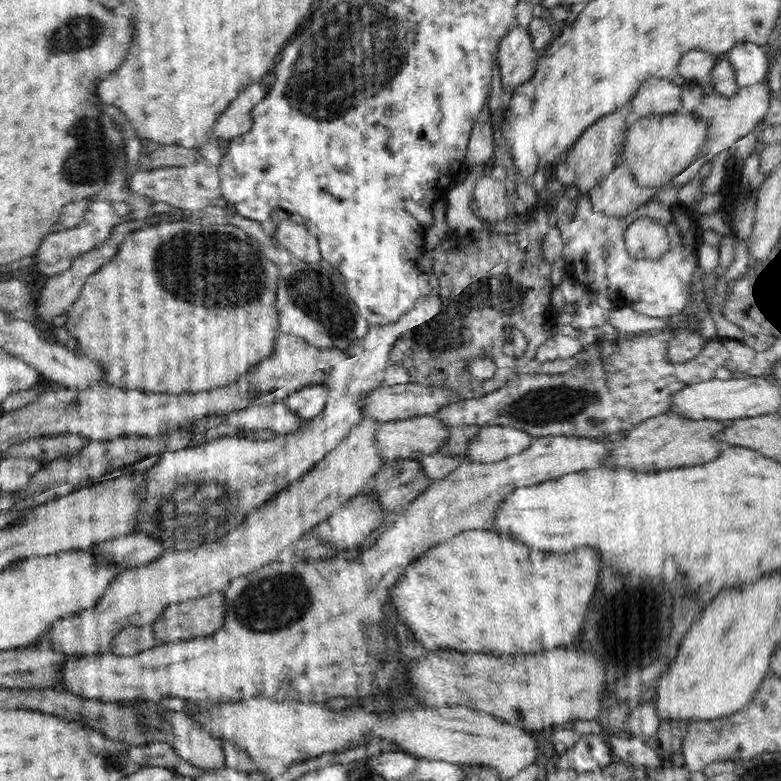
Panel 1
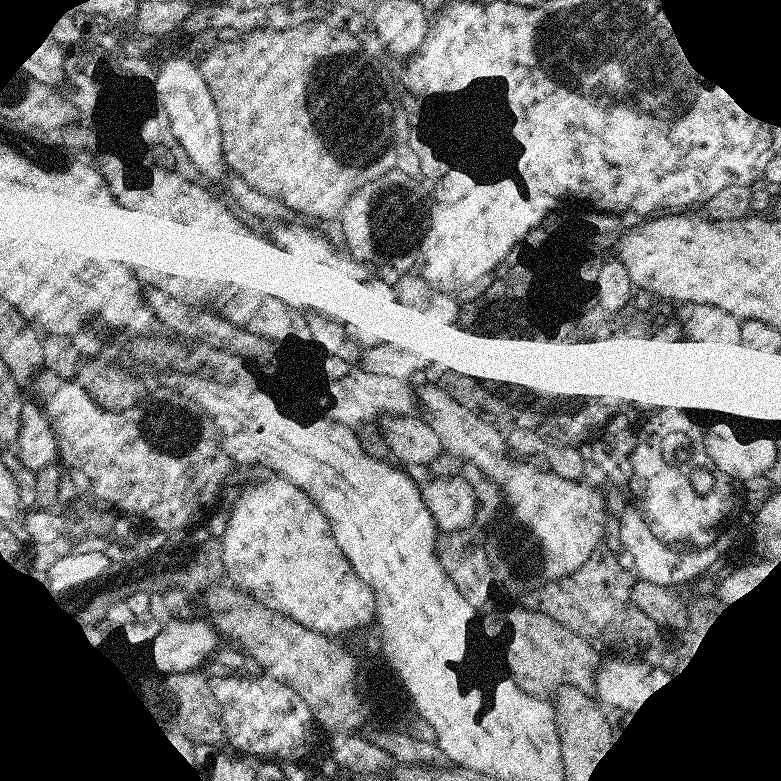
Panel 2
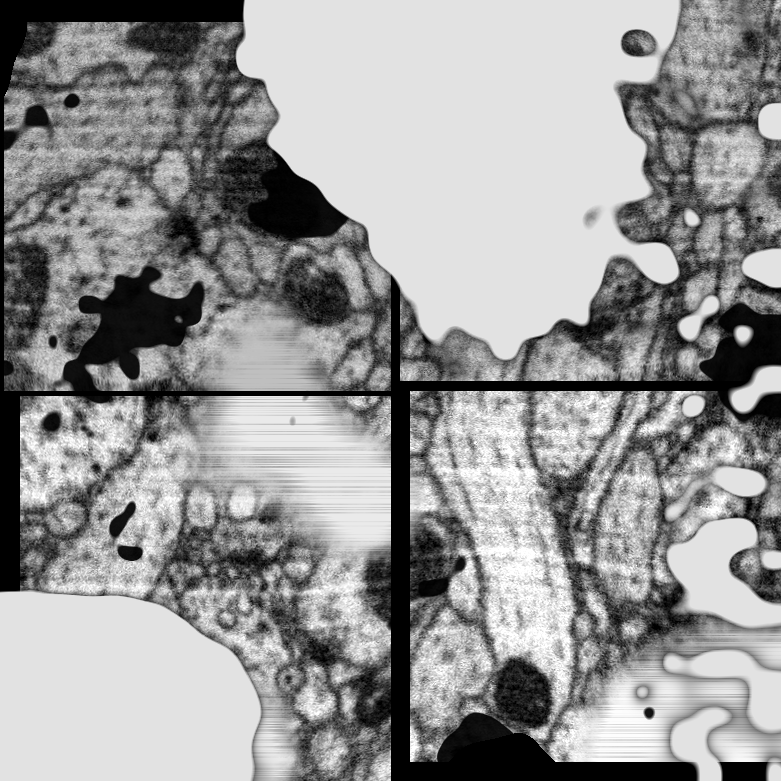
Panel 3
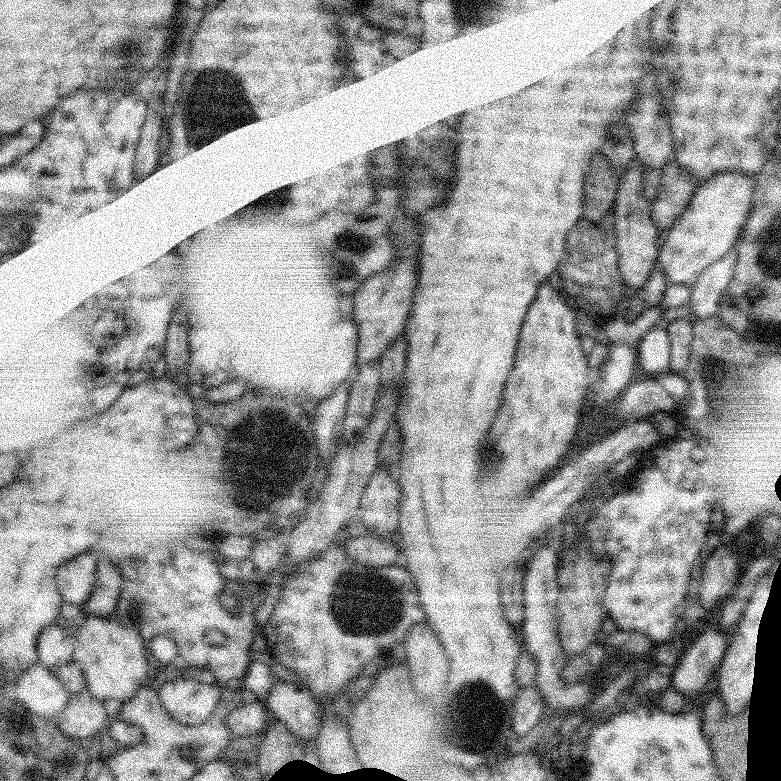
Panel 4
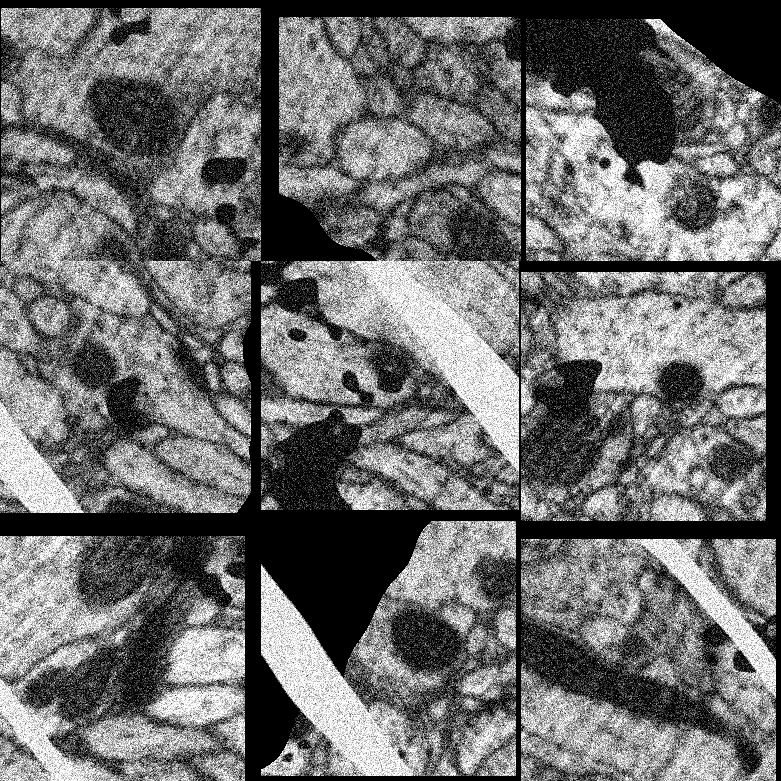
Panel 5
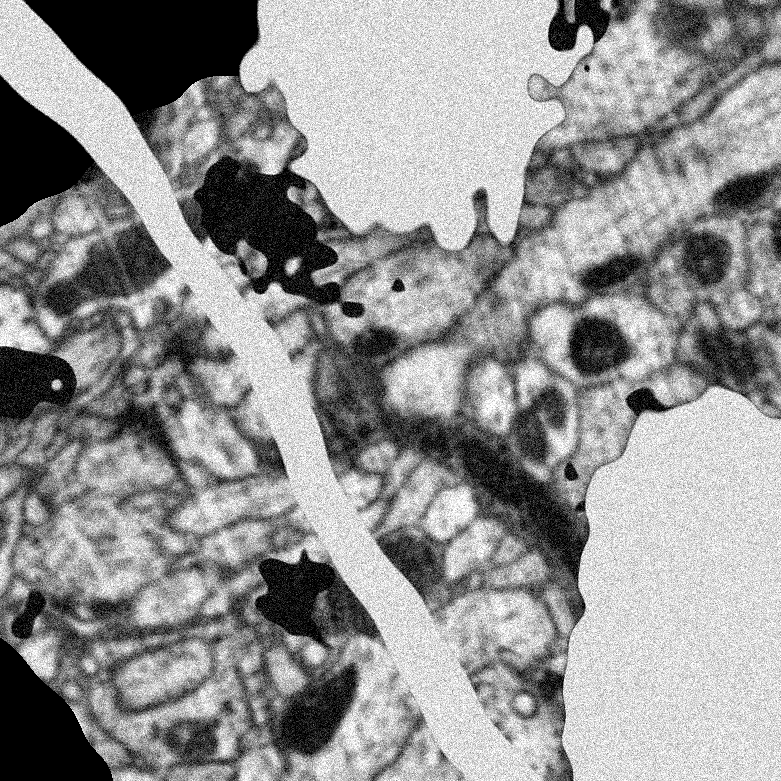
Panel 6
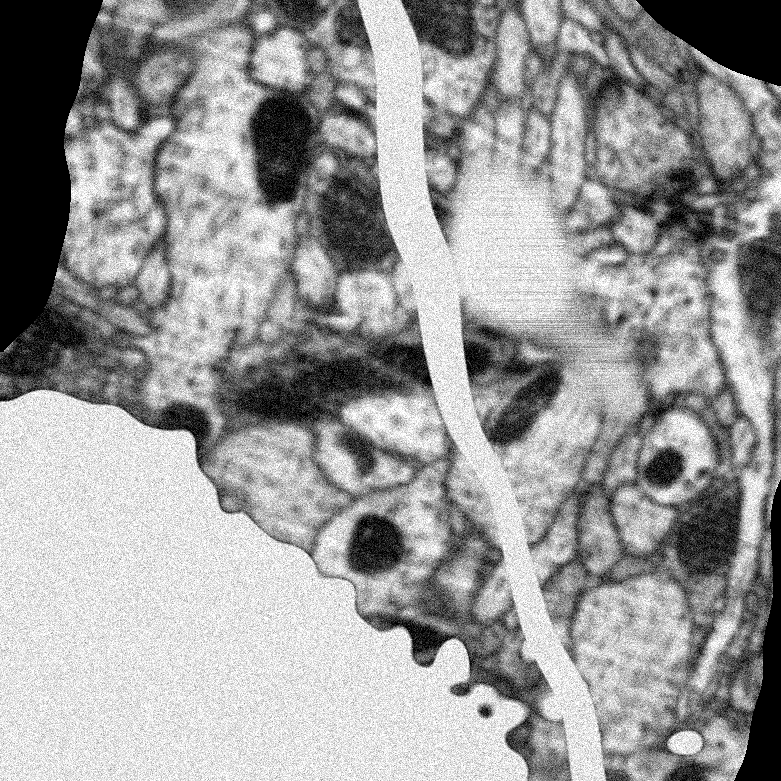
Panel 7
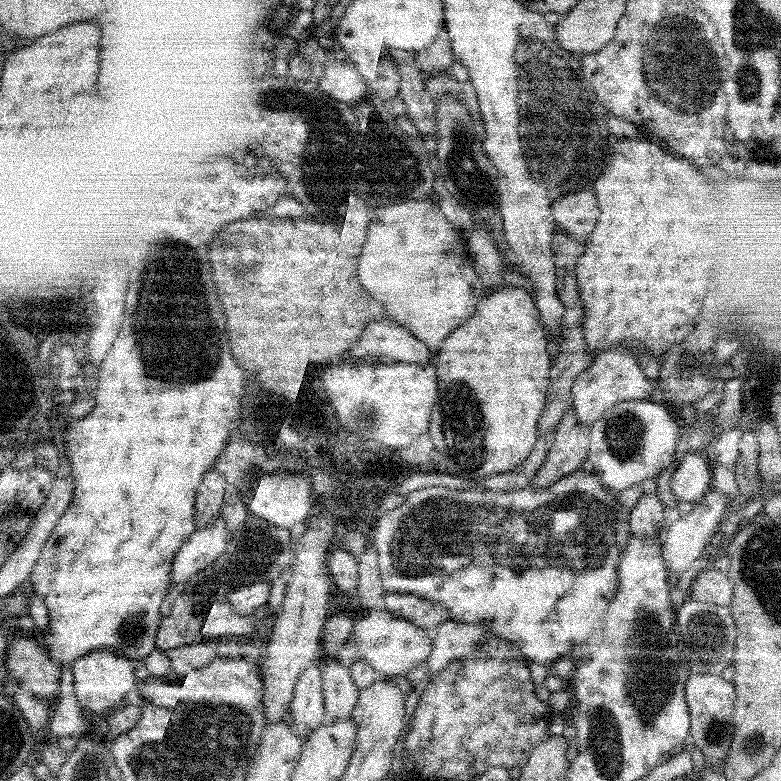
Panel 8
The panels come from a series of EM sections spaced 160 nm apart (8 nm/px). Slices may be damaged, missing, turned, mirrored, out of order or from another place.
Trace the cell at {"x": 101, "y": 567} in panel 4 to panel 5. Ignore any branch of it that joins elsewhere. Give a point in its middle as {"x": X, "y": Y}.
{"x": 760, "y": 434}

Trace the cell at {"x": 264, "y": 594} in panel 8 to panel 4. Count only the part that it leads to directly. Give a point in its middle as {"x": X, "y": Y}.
{"x": 268, "y": 555}

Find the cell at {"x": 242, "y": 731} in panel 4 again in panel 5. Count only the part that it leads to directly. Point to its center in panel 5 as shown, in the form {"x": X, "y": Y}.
{"x": 236, "y": 380}

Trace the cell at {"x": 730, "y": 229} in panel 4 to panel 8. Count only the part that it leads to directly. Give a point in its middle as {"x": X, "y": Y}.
{"x": 614, "y": 375}

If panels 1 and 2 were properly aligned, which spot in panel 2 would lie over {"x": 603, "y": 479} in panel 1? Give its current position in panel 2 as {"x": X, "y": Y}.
{"x": 443, "y": 598}

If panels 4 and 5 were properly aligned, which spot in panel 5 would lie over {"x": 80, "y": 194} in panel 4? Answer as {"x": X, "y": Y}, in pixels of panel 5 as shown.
{"x": 253, "y": 179}

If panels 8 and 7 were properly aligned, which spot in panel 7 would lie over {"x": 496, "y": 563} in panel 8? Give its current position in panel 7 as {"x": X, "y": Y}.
{"x": 605, "y": 286}

